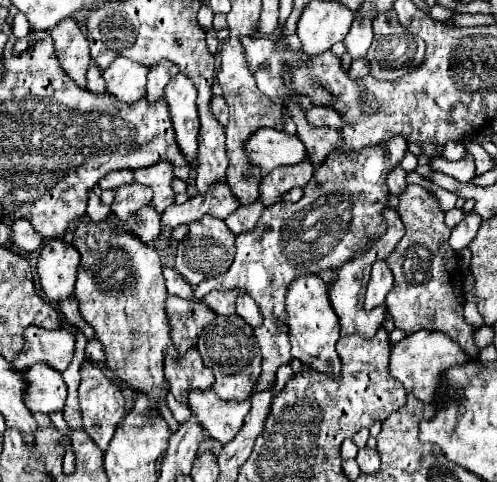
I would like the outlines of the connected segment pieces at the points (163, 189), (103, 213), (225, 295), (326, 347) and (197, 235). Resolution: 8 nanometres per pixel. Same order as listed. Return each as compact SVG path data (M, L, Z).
M159 161L155 165L149 165L147 169L135 169L133 181L149 187L153 191L153 199L149 205L155 207L157 213L163 213L173 203L173 165L167 165L165 161Z
M92 190L88 192L88 197L86 213L92 221L101 221L112 212L109 206L100 204L100 198Z
M231 289L231 291L211 291L211 293L207 293L199 301L205 303L209 309L213 309L219 315L233 315L235 313L235 301L237 301L237 295L239 293L241 293L239 289Z
M303 275L295 279L295 285L291 285L287 293L287 315L289 315L291 355L319 373L339 377L341 359L335 351L335 343L339 341L339 317L331 309L329 287L319 275Z
M203 215L199 221L193 221L189 225L189 233L185 239L177 245L177 257L175 257L175 269L183 275L189 285L197 287L201 281L225 273L235 257L235 235L229 231L223 219Z

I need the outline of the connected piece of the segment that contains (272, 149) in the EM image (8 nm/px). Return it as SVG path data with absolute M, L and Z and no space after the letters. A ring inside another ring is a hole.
M261 127L255 131L247 143L247 161L263 167L265 173L271 173L279 165L297 165L305 159L305 147L299 137L289 137L283 131L271 127Z

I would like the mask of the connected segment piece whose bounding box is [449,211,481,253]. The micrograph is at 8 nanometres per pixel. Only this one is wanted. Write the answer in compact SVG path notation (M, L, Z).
M473 211L467 213L465 219L451 231L451 237L449 237L451 249L455 249L455 253L459 253L463 247L467 247L471 243L471 239L475 237L475 233L479 231L479 225L481 225L481 217Z

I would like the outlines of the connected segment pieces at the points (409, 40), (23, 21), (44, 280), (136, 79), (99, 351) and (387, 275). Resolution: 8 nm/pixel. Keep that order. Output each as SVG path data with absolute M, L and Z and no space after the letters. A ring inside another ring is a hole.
M393 11L379 13L373 21L373 31L375 31L375 39L373 39L371 49L367 51L367 59L371 65L371 75L375 79L399 79L405 73L409 73L411 69L421 65L423 55L425 55L423 41L417 35L407 33L407 29L403 29L403 25L399 25Z
M17 13L13 19L13 35L17 39L23 39L29 33L29 21L27 17L23 17L23 13Z
M51 239L41 247L37 275L47 299L61 301L73 293L77 265L79 251L73 245L67 245L61 239Z
M121 57L115 59L107 71L103 71L103 79L107 83L109 95L121 103L133 105L147 95L147 73L149 69L143 69L143 65L135 65L135 61Z
M97 339L87 340L85 347L85 360L95 361L95 363L103 363L105 361L105 353L103 353L103 345Z
M375 261L373 271L371 271L371 279L367 285L367 293L365 293L365 309L373 309L377 305L385 303L385 295L391 291L393 287L393 273L387 267L385 261Z

